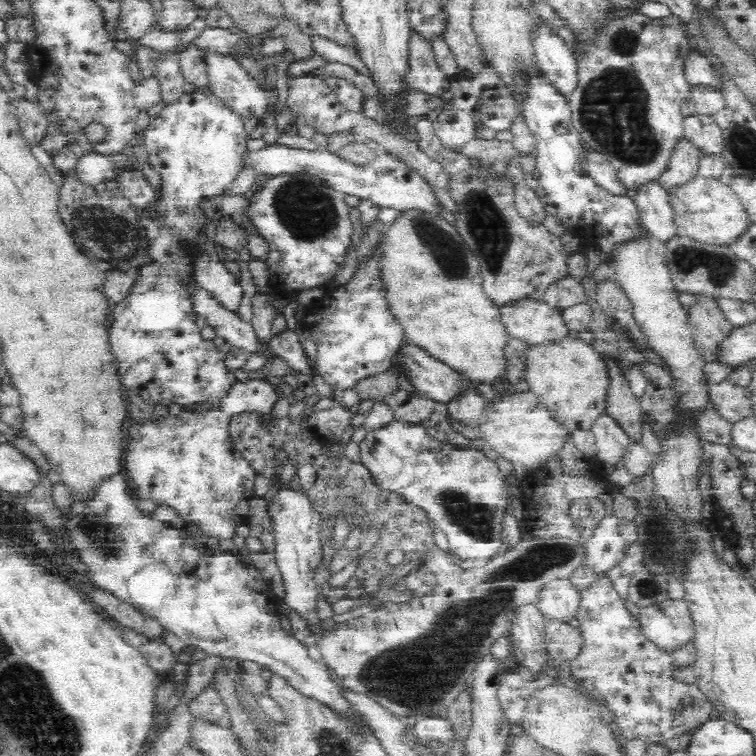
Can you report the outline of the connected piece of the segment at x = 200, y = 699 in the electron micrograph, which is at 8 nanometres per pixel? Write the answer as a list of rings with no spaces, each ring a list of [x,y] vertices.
[[[210,687],[206,688],[191,702],[189,711],[191,716],[199,716],[216,726],[225,728],[231,726],[231,716],[227,706],[220,695]]]

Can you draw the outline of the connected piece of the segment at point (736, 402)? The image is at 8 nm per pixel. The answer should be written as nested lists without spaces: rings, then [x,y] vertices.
[[[724,380],[710,387],[709,397],[716,415],[728,422],[733,423],[753,415],[745,387],[734,386]]]

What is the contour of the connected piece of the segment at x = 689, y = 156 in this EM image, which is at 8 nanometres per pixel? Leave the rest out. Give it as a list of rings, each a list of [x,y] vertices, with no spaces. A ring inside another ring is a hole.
[[[683,134],[676,140],[670,150],[665,170],[656,179],[667,190],[676,184],[688,182],[688,178],[696,176],[699,170],[699,148],[696,148]]]

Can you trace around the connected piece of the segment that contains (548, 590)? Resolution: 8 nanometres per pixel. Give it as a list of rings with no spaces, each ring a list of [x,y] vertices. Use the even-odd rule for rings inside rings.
[[[569,579],[551,581],[542,585],[537,592],[537,607],[547,620],[556,619],[567,623],[574,617],[578,602],[580,595]]]

